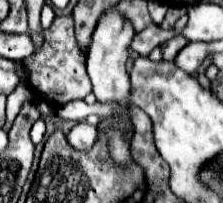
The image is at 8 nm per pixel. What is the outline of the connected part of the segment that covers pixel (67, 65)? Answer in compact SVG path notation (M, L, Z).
M58 16L54 18L50 28L42 28L42 48L34 56L22 60L22 64L28 70L28 82L34 90L40 92L40 96L48 104L63 105L70 100L80 100L92 92L88 74L86 74L86 54L88 48L82 48L76 42L74 32L74 18L72 16Z

